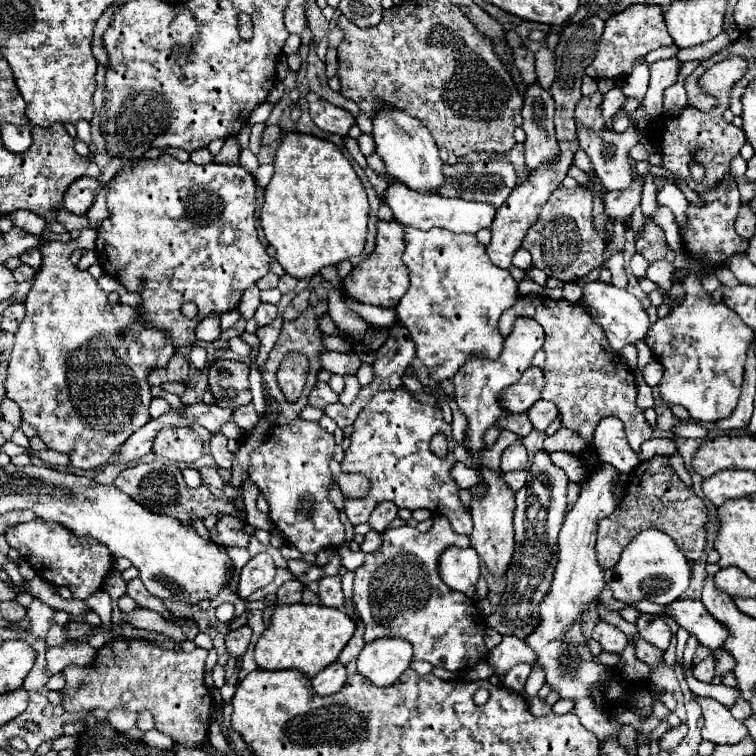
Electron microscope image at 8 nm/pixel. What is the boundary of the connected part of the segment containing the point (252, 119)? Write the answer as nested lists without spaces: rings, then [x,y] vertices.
[[[264,102],[260,104],[256,109],[251,113],[250,117],[248,118],[247,123],[250,126],[253,126],[257,123],[265,123],[270,116],[272,110],[274,108],[273,104],[269,104]]]

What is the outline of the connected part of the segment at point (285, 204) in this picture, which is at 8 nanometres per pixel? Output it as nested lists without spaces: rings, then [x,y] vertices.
[[[290,131],[274,155],[274,175],[264,189],[260,221],[276,249],[276,261],[296,279],[308,279],[326,265],[362,255],[368,223],[368,197],[342,151],[326,139]]]

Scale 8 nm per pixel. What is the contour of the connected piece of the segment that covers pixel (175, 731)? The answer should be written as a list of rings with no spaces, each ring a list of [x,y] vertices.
[[[114,639],[114,641],[106,643],[102,649],[98,649],[98,655],[92,665],[88,665],[88,667],[70,665],[64,669],[66,687],[62,689],[62,693],[66,695],[66,699],[64,699],[62,707],[64,707],[64,711],[70,711],[70,713],[90,713],[92,709],[98,709],[98,707],[112,711],[114,707],[122,705],[122,695],[126,691],[130,691],[132,699],[126,703],[126,709],[136,711],[136,713],[148,709],[156,719],[156,729],[170,735],[174,739],[174,743],[198,747],[206,739],[210,709],[212,709],[212,695],[210,695],[208,687],[204,685],[206,655],[208,655],[208,651],[200,649],[200,647],[194,649],[192,653],[184,653],[184,651],[160,649],[158,645],[154,645],[150,641],[140,641],[140,639],[118,641],[118,639]]]

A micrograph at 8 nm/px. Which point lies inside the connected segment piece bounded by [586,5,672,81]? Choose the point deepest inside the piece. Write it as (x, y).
(633, 33)

